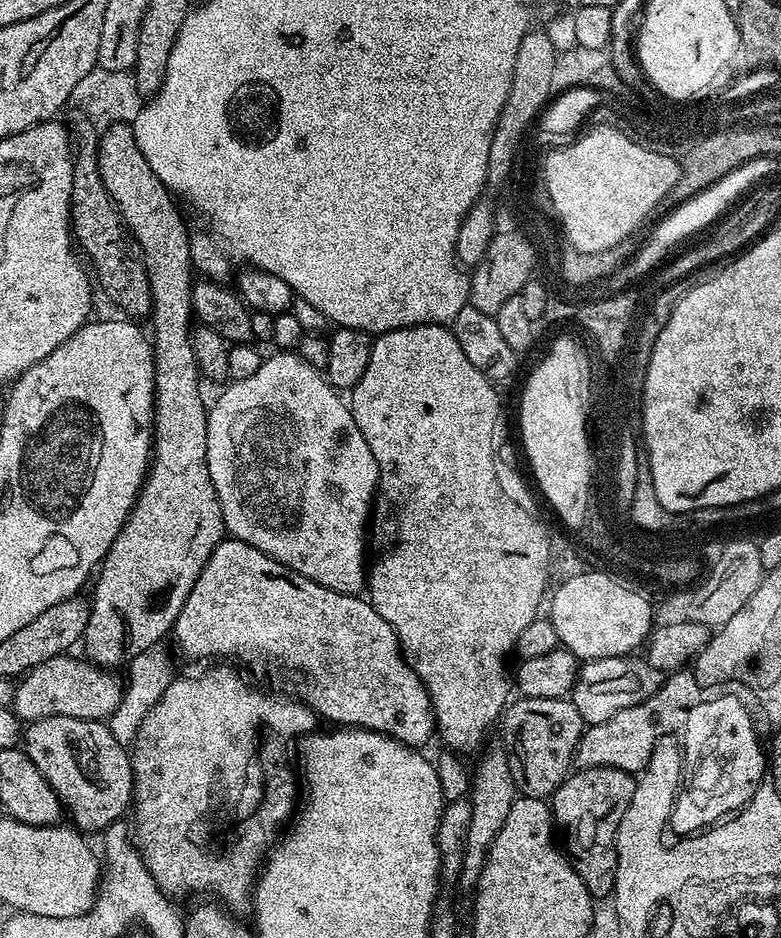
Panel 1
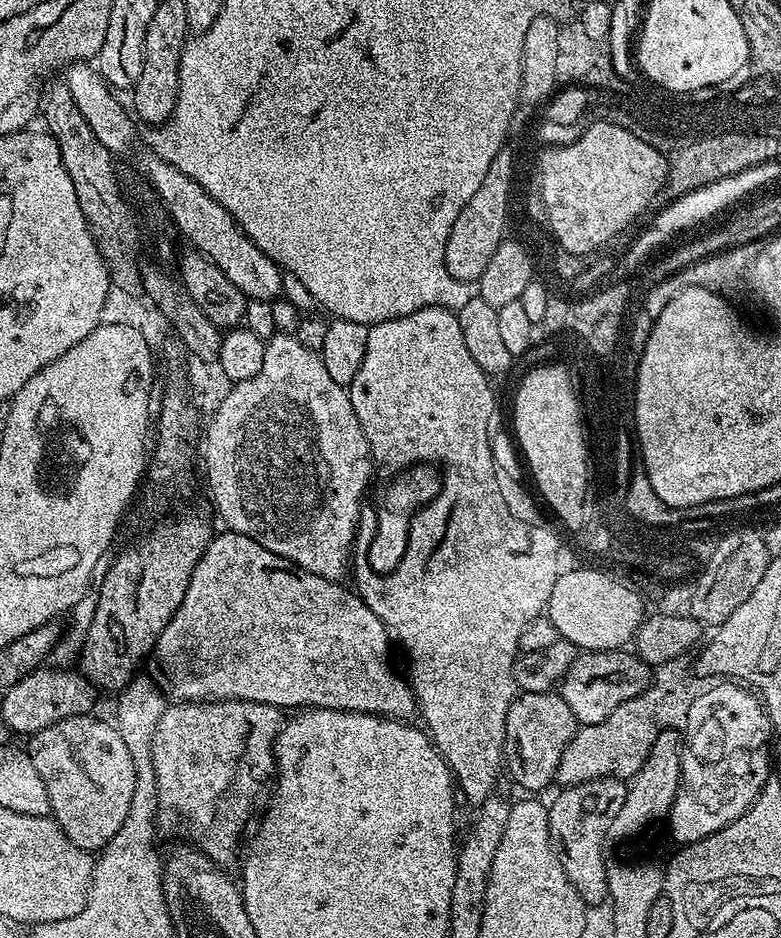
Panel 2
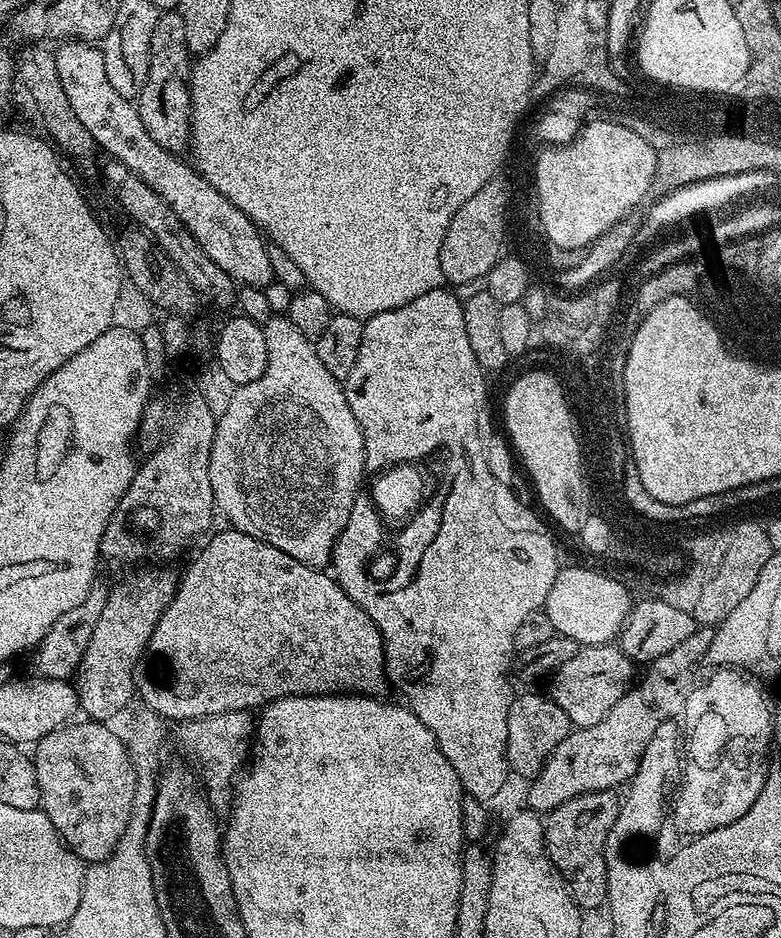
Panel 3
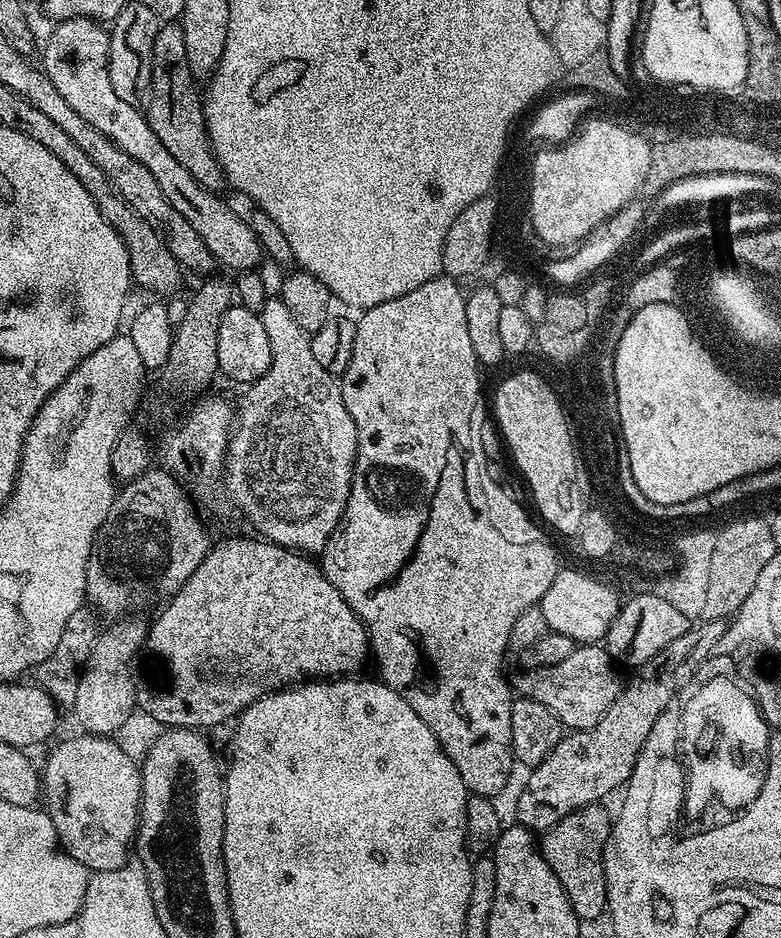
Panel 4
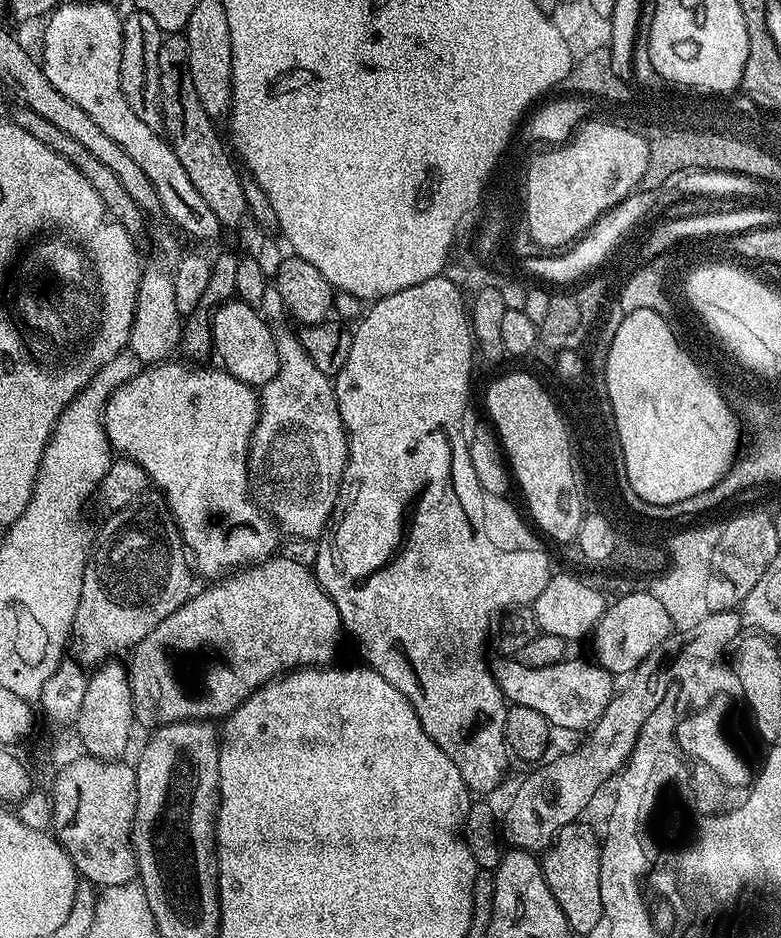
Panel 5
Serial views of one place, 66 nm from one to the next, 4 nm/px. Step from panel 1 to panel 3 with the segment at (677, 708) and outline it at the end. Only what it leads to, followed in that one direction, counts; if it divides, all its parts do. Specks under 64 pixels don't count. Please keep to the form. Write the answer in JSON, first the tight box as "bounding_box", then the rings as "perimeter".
{"bounding_box":[527,642,688,814],"perimeter":[[[682,642],[674,646],[670,654],[652,661],[643,669],[642,675],[633,683],[610,710],[602,722],[585,728],[573,727],[564,741],[554,747],[539,773],[531,777],[528,788],[527,807],[537,814],[552,812],[562,802],[578,798],[587,792],[606,792],[627,785],[646,754],[650,737],[658,731],[657,725],[671,718],[684,700],[684,676],[688,676],[688,666],[681,655],[687,653],[688,644]]]}

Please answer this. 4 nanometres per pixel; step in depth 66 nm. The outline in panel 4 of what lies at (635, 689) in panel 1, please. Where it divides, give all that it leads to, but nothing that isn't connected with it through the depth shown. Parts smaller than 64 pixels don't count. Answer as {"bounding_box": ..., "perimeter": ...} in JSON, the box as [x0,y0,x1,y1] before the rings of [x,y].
{"bounding_box":[514,642,622,729],"perimeter":[[[596,642],[580,644],[574,654],[570,654],[570,658],[565,658],[563,662],[558,662],[558,666],[521,671],[521,676],[514,680],[514,688],[521,697],[546,706],[565,729],[593,728],[618,698],[622,679],[616,671],[617,665],[609,656],[607,648]]]}

